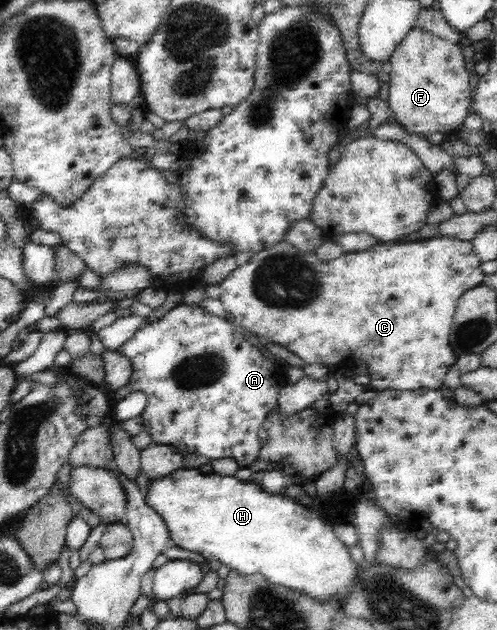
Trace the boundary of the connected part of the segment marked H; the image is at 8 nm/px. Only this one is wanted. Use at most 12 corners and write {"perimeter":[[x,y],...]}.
{"perimeter":[[183,467],[147,507],[175,545],[318,601],[359,564],[318,509]]}

